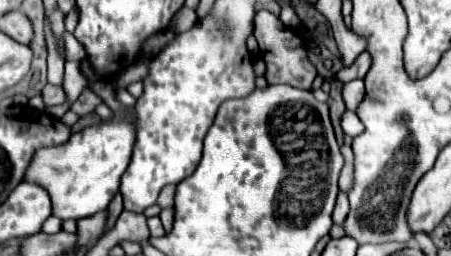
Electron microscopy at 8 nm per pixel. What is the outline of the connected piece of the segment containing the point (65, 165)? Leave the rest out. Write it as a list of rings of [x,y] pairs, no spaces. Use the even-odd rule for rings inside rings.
[[[126,109],[122,115],[116,113],[110,121],[72,133],[70,139],[58,147],[44,147],[36,151],[32,157],[32,163],[24,173],[24,181],[40,185],[42,189],[48,191],[52,199],[52,215],[60,219],[74,219],[74,221],[92,217],[98,211],[104,211],[112,201],[112,197],[118,193],[120,177],[126,171],[132,157],[132,147],[134,147],[134,109]]]

